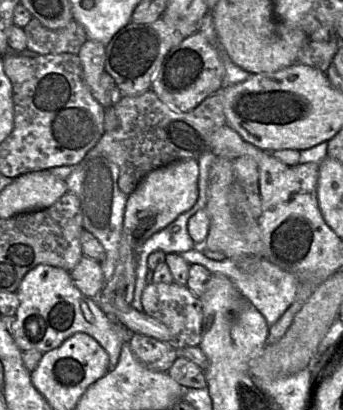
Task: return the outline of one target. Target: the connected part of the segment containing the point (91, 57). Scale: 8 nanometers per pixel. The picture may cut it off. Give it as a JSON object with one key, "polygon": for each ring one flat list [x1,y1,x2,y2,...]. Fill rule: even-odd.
{"polygon":[[87,39,78,52,84,80,93,98,104,108,112,106,111,93,105,92,100,85,100,76,105,65,105,46]]}

